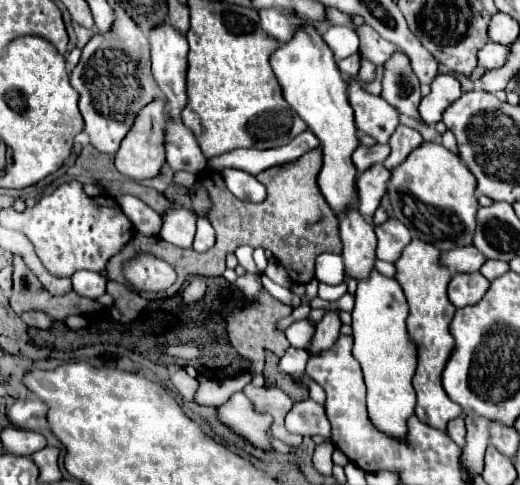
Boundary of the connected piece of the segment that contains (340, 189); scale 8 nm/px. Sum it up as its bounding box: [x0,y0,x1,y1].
[270,24,358,214]

